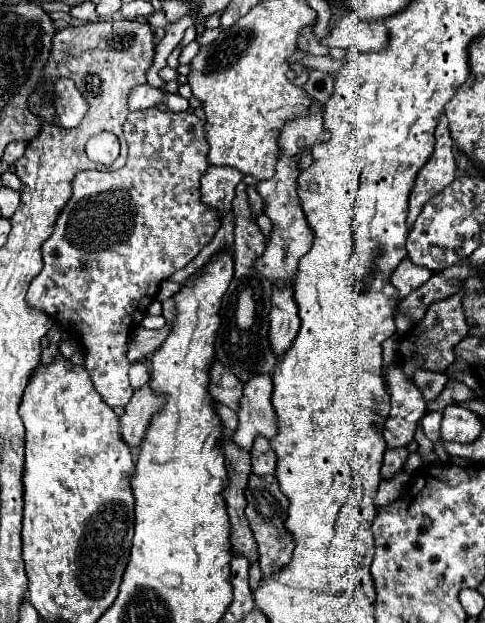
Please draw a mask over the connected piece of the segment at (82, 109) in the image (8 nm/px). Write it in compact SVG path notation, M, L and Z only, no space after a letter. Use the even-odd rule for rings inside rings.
M64 77L54 81L52 103L58 103L54 123L64 129L76 127L82 121L84 113L88 111L88 103L80 95L80 91L74 87L74 81L64 79Z

